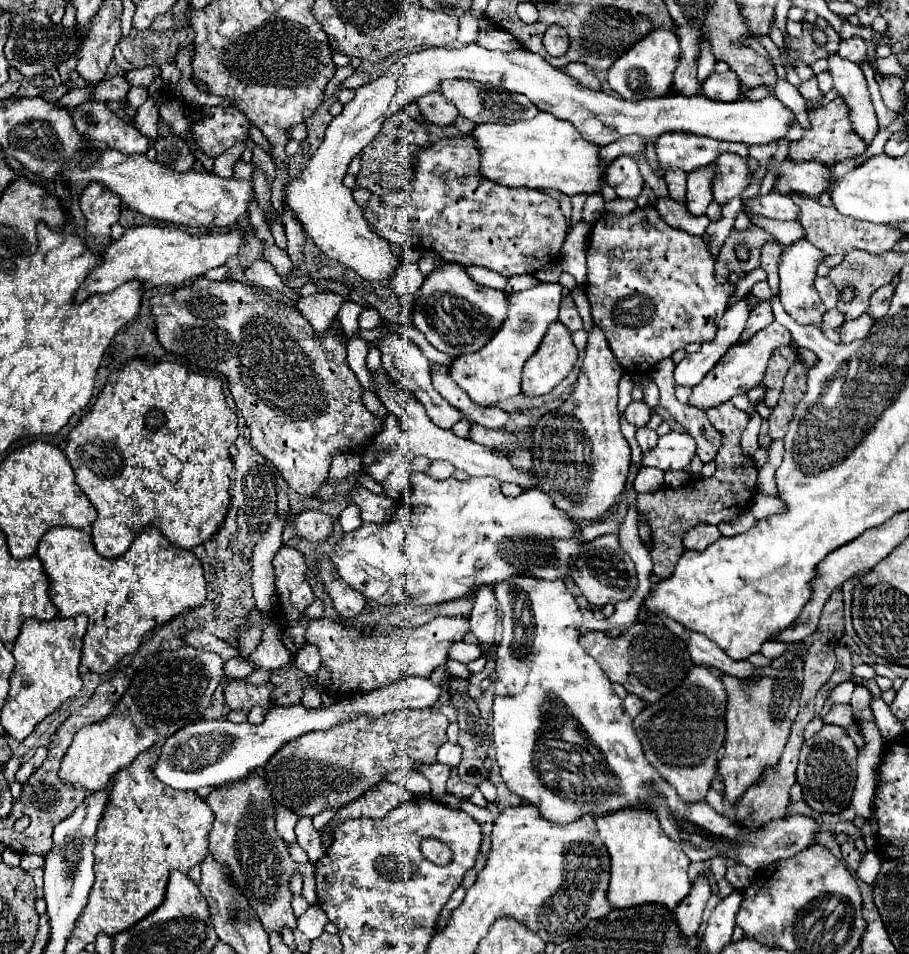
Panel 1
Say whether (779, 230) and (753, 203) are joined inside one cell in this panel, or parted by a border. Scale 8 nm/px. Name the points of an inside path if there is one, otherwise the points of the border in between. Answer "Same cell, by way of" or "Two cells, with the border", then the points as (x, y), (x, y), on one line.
Two cells, with the border (747, 212), (754, 213), (766, 218), (771, 218), (777, 221), (799, 220)

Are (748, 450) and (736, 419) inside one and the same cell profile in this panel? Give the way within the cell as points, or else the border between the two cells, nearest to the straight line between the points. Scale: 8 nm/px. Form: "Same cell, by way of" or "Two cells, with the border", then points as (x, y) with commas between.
Two cells, with the border (738, 441), (740, 440), (741, 435), (745, 431), (751, 419), (750, 413)

